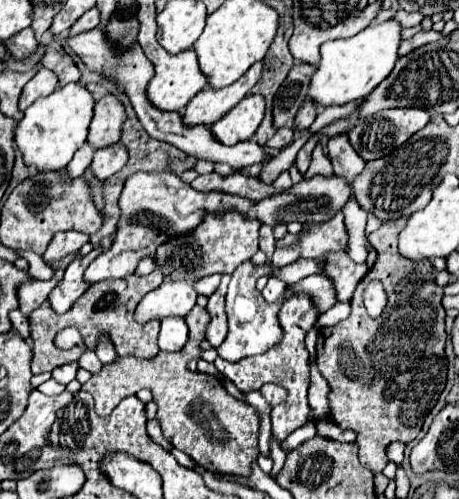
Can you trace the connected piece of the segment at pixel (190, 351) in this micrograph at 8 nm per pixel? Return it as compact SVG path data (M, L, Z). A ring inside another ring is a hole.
M195 306L187 314L189 340L179 352L163 354L155 358L135 358L133 354L117 356L111 364L105 364L101 372L93 374L81 390L89 392L95 400L99 416L109 416L123 398L137 394L141 388L153 392L153 400L159 404L157 416L161 420L163 436L179 450L189 454L199 466L209 472L223 472L231 476L249 476L251 464L259 456L259 426L261 418L257 408L227 394L223 384L209 374L189 372L187 364L201 356L201 342L205 340L207 324L211 316L205 308Z

